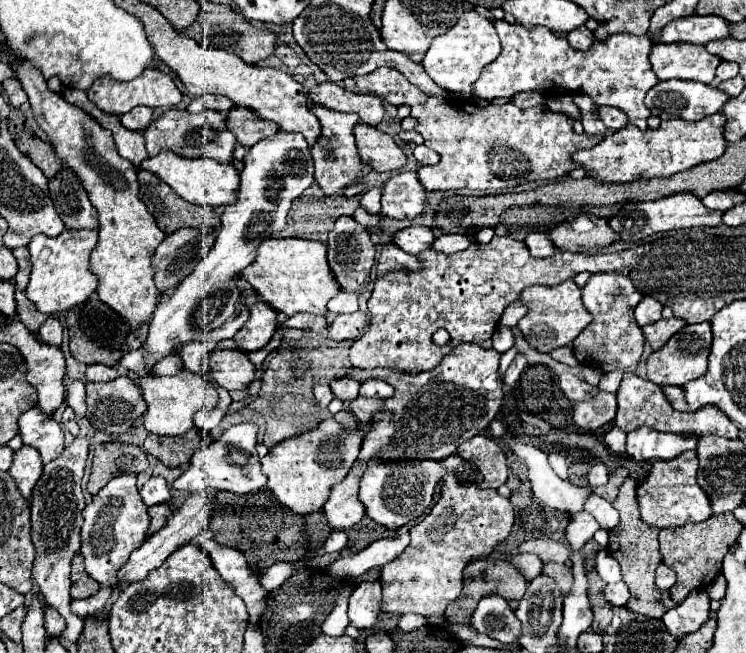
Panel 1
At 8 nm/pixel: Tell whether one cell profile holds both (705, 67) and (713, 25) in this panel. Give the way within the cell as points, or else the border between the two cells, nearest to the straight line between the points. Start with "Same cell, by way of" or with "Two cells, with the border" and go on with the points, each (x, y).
Two cells, with the border (654, 43), (670, 44), (675, 42), (682, 42), (689, 44), (705, 45)

